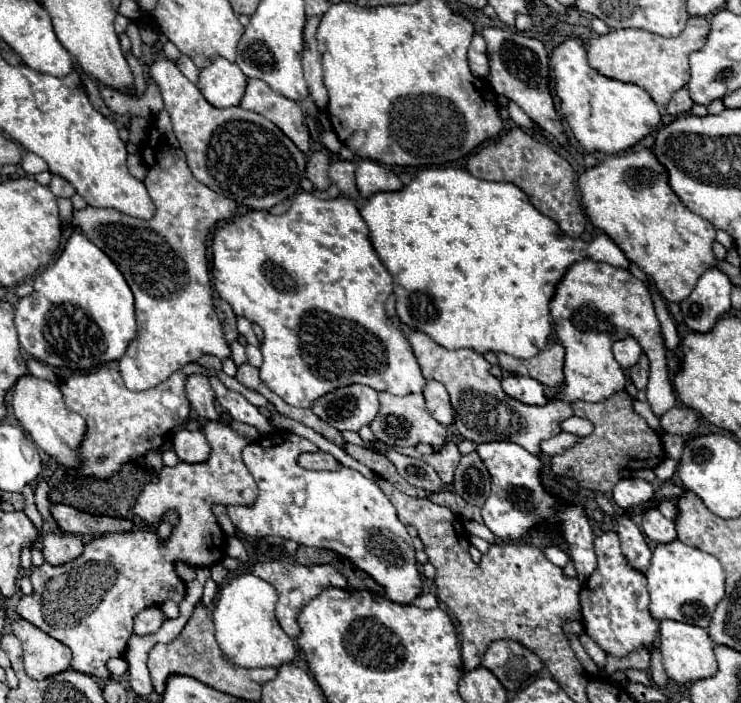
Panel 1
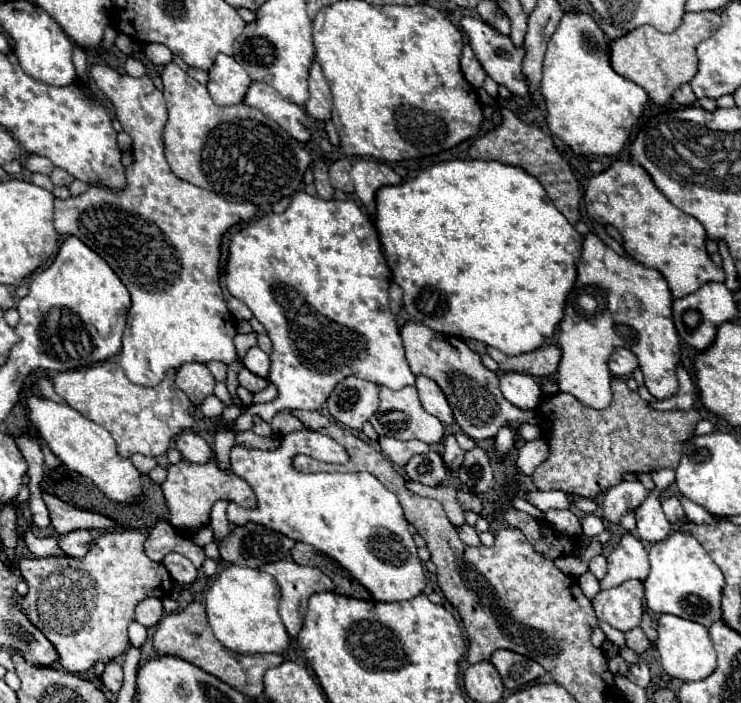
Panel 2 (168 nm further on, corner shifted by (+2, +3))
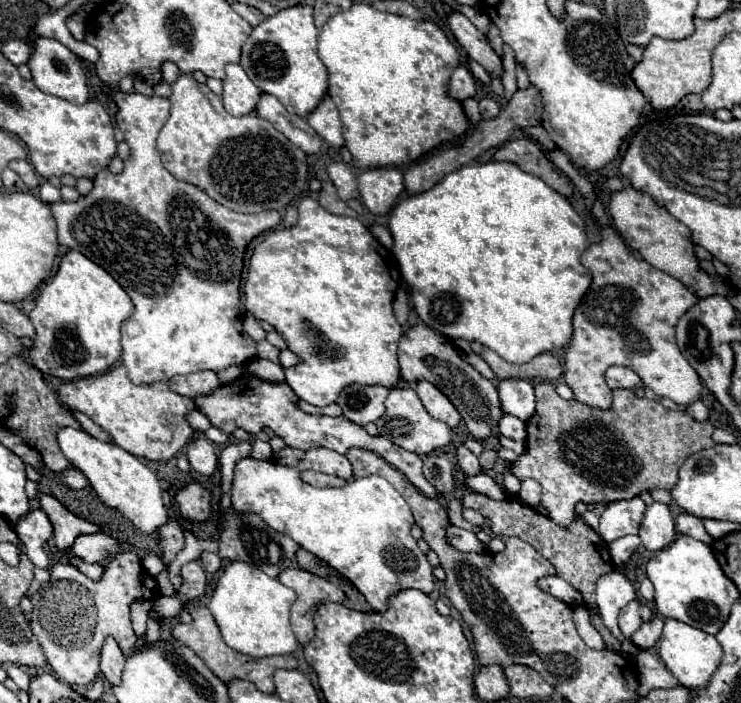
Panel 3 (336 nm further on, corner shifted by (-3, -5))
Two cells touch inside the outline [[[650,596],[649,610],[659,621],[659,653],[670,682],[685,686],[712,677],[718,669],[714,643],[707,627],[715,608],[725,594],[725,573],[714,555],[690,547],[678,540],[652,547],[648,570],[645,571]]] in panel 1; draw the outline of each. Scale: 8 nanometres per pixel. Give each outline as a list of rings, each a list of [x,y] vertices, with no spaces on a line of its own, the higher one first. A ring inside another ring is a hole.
[[[678,538],[672,543],[652,547],[645,577],[650,596],[649,610],[659,622],[669,619],[707,628],[718,602],[725,594],[725,573],[720,561],[710,553],[682,543]]]
[[[665,619],[659,622],[659,639],[659,653],[670,682],[680,686],[686,683],[685,686],[688,686],[691,682],[707,679],[716,673],[718,665],[716,665],[716,654],[714,654],[715,646],[710,640],[707,628]]]

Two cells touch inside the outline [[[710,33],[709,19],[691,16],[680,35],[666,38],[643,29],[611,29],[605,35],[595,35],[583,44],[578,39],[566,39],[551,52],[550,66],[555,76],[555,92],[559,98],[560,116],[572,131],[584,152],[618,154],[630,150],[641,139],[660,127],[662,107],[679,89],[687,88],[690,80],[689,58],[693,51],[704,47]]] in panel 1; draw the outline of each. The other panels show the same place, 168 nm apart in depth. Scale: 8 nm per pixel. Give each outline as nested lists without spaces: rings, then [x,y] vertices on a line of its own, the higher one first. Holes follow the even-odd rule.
[[[691,16],[682,33],[674,38],[654,35],[643,29],[611,29],[605,35],[589,38],[585,43],[585,49],[589,67],[599,75],[638,85],[647,91],[659,107],[663,107],[669,103],[676,91],[687,88],[690,80],[690,55],[704,47],[709,33],[709,19]]]
[[[566,39],[551,52],[550,66],[555,76],[555,92],[559,98],[560,116],[572,131],[584,152],[618,154],[630,150],[641,139],[660,127],[662,107],[642,87],[607,79],[589,67],[585,44]]]

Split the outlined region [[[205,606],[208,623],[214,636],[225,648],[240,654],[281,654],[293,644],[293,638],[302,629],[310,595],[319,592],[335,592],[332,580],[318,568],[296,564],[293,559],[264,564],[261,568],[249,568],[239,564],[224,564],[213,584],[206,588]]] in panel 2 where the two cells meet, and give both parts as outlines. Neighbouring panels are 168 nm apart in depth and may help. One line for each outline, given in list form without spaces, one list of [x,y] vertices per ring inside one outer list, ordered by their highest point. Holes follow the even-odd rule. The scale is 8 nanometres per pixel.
[[[291,558],[264,564],[259,569],[274,576],[280,585],[281,599],[279,602],[279,615],[292,639],[298,636],[298,633],[302,629],[310,595],[319,592],[335,592],[335,586],[326,574],[318,568],[296,564]]]
[[[224,564],[213,584],[206,588],[205,606],[214,636],[225,648],[240,654],[281,654],[293,644],[279,615],[281,590],[271,574],[249,566]]]

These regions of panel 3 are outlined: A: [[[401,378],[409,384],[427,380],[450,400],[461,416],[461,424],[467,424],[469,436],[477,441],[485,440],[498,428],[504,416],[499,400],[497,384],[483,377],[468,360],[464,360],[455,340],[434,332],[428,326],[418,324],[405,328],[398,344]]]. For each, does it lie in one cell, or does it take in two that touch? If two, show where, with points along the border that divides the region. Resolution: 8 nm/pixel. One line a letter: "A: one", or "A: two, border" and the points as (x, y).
A: one

